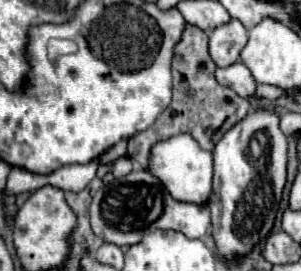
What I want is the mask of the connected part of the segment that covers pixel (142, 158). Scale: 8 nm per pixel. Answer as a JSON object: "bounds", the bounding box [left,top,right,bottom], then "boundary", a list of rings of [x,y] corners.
{"bounds":[126,24,250,170],"boundary":[[[186,24],[182,38],[174,46],[174,56],[172,56],[172,76],[174,76],[172,102],[146,132],[138,132],[136,136],[130,138],[126,156],[132,162],[138,162],[140,168],[148,170],[152,146],[176,134],[190,134],[194,136],[194,140],[198,140],[202,150],[212,150],[216,142],[248,114],[250,102],[246,98],[240,98],[236,92],[230,92],[230,88],[222,88],[222,84],[214,80],[214,68],[216,64],[208,54],[208,34],[192,24]]]}

